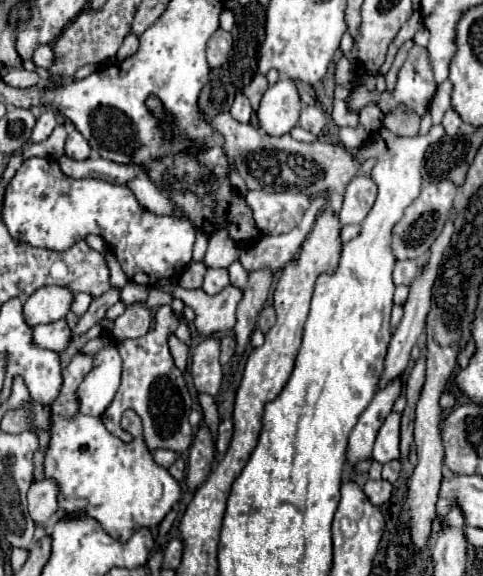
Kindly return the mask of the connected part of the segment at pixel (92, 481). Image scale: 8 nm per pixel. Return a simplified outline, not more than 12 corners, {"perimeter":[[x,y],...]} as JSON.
{"perimeter":[[127,410],[99,417],[51,411],[43,475],[61,519],[117,541],[181,499]]}

